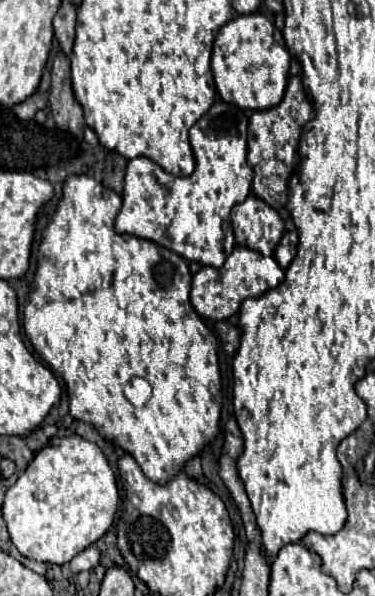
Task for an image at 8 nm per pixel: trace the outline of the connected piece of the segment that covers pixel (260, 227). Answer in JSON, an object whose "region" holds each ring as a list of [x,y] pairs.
{"region":[[[249,194],[245,202],[231,210],[231,226],[239,246],[257,250],[263,256],[273,256],[283,236],[281,216],[255,194]]]}

